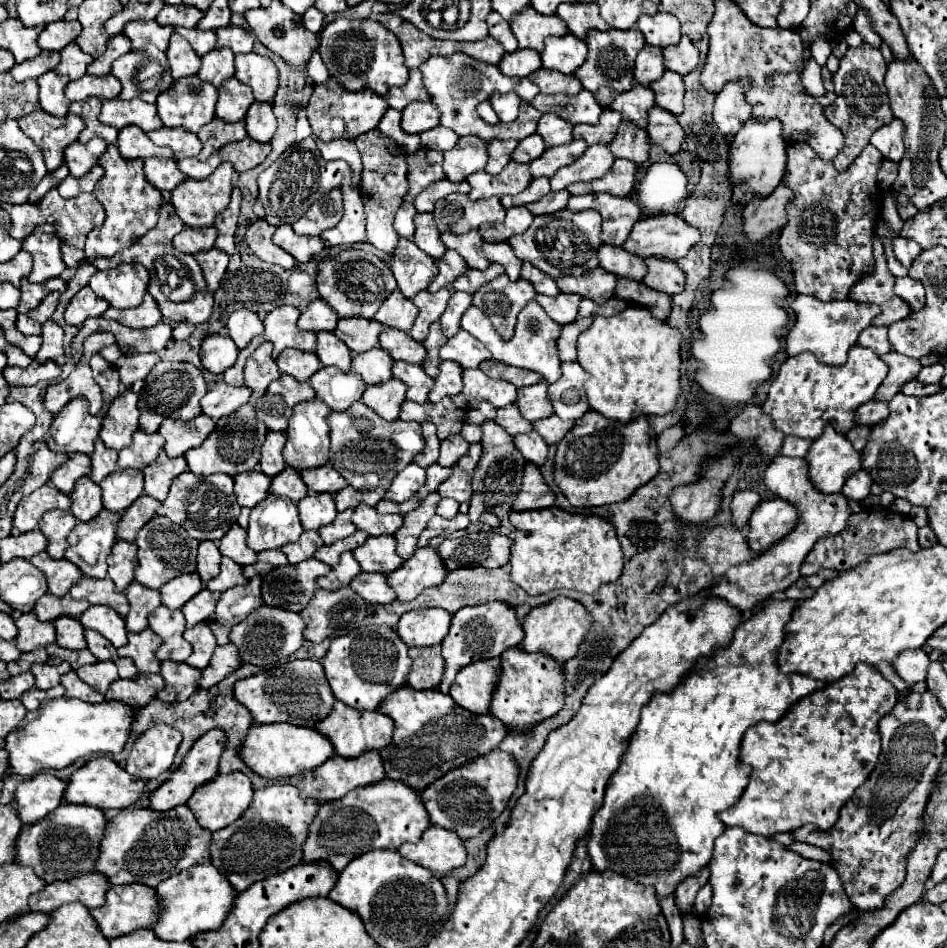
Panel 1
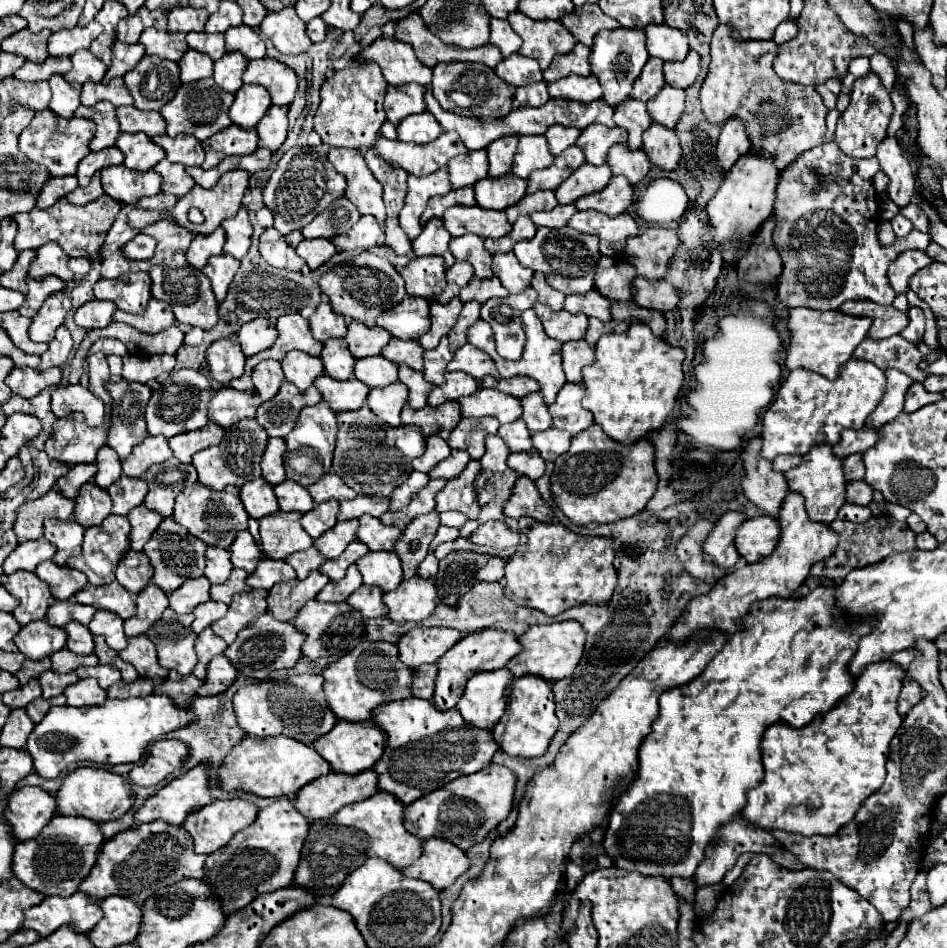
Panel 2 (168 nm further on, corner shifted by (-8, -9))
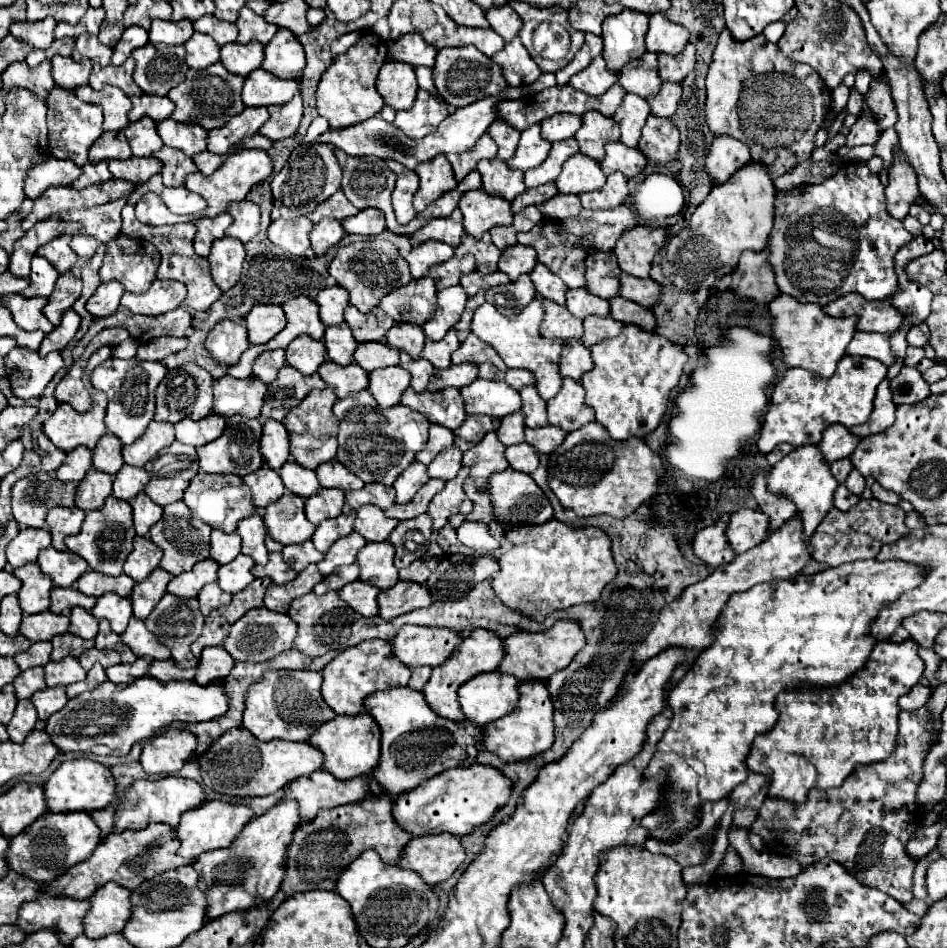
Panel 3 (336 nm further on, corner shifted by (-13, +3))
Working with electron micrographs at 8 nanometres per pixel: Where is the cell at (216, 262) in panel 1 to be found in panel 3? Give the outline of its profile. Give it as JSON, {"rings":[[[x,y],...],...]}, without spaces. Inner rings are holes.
{"rings":[[[222,237],[214,241],[212,253],[208,255],[212,277],[222,291],[228,291],[240,279],[242,263],[244,263],[244,245],[238,239]]]}

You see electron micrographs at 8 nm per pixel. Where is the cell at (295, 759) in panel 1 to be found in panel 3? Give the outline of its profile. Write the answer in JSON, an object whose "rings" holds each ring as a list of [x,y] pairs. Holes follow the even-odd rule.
{"rings":[[[244,727],[226,731],[214,745],[210,745],[202,757],[202,779],[204,783],[230,797],[252,797],[270,795],[286,787],[290,781],[318,771],[324,763],[324,753],[308,741],[258,741]]]}

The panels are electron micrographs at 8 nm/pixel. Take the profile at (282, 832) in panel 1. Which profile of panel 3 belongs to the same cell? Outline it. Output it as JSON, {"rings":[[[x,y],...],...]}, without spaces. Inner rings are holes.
{"rings":[[[280,799],[264,815],[250,819],[230,847],[206,851],[196,859],[192,867],[200,875],[198,887],[208,895],[208,919],[238,909],[250,909],[276,895],[286,873],[286,851],[298,825],[298,803],[294,799]]]}

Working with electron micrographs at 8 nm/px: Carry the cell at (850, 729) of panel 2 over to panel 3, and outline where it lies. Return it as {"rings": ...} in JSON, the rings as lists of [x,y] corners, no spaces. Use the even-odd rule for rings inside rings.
{"rings":[[[912,639],[894,643],[878,641],[858,673],[834,689],[810,693],[786,691],[776,697],[780,713],[770,735],[756,737],[754,749],[746,759],[752,773],[770,779],[768,797],[794,805],[808,801],[810,789],[840,787],[858,767],[888,759],[896,749],[898,699],[908,693],[922,677],[924,663]]]}

